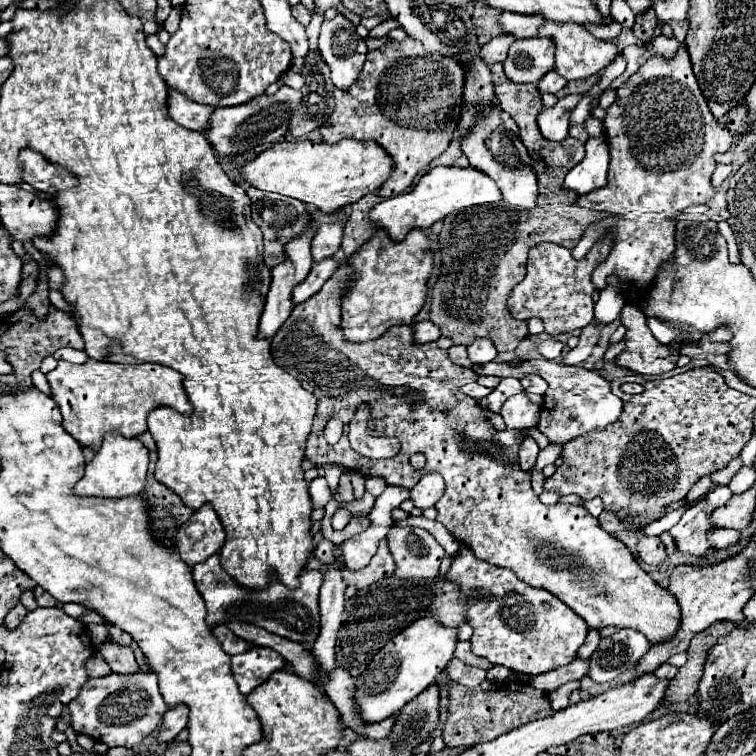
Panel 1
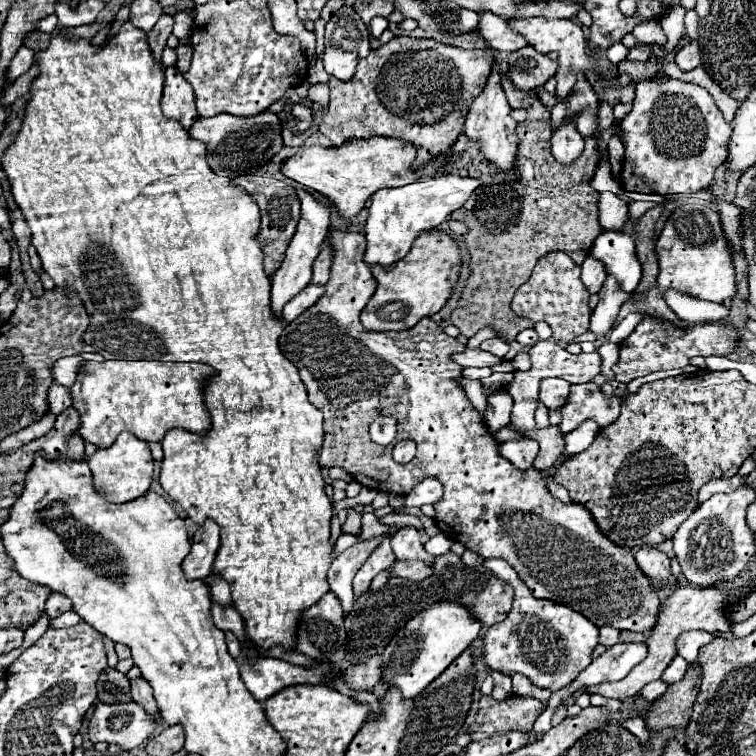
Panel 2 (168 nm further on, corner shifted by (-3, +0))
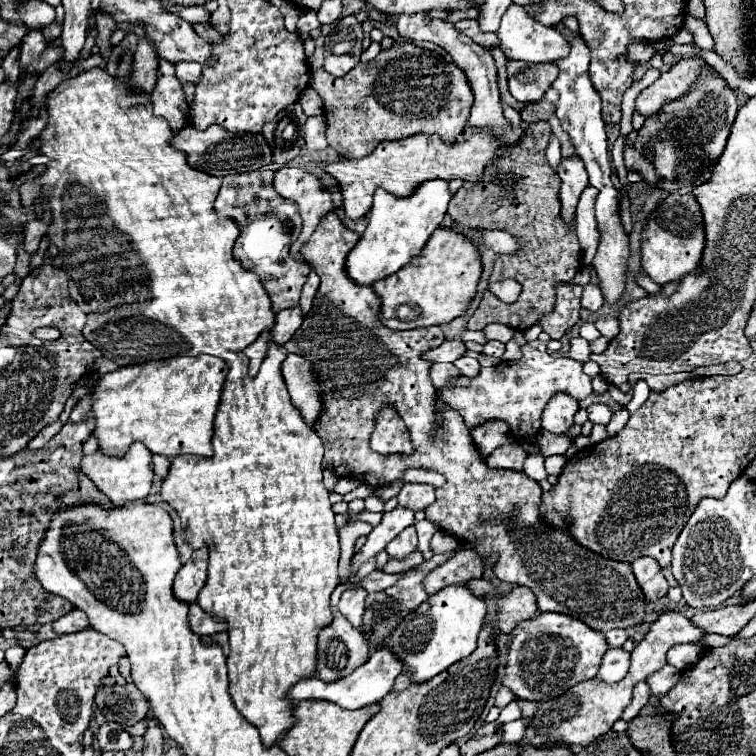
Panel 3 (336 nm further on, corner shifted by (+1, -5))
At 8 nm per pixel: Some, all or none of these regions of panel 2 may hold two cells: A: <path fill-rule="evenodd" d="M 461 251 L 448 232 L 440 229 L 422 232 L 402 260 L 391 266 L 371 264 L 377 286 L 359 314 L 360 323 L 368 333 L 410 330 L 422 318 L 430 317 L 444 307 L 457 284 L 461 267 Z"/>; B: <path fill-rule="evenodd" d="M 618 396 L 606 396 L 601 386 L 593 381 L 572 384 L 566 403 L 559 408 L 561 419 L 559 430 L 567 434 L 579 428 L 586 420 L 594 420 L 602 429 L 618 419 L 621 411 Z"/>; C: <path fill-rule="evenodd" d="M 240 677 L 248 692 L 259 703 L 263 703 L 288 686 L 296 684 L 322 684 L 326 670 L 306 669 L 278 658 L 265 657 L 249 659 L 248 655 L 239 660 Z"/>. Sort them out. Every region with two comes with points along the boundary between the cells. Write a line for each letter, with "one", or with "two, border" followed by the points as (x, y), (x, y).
A: one
B: one
C: one

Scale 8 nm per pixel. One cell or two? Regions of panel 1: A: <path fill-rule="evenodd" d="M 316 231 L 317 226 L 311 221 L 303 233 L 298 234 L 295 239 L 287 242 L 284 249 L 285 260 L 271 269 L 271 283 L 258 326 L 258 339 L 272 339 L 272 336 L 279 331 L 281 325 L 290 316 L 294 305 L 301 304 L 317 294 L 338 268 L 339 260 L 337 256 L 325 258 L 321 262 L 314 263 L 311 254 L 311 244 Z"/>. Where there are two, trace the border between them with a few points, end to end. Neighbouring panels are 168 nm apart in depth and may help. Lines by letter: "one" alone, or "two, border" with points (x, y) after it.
A: two, border (313, 262), (304, 279), (290, 292), (290, 299), (293, 305)

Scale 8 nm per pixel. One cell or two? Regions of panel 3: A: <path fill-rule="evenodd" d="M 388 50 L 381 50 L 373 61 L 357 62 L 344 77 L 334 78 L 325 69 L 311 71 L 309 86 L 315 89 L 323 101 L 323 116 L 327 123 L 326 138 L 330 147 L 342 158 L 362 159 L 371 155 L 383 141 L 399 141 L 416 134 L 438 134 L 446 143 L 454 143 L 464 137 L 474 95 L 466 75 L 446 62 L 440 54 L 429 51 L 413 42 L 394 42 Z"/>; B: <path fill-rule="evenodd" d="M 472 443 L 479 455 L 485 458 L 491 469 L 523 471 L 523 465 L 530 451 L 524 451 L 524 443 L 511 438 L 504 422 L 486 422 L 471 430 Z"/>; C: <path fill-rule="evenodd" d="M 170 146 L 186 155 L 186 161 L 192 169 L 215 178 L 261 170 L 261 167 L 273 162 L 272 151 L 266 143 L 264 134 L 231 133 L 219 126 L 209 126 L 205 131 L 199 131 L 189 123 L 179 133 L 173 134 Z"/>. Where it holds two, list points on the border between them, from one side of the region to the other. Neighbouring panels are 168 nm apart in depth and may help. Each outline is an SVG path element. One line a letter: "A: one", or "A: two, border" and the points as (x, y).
A: one
B: two, border (511, 438), (508, 442), (496, 447), (484, 457)
C: one

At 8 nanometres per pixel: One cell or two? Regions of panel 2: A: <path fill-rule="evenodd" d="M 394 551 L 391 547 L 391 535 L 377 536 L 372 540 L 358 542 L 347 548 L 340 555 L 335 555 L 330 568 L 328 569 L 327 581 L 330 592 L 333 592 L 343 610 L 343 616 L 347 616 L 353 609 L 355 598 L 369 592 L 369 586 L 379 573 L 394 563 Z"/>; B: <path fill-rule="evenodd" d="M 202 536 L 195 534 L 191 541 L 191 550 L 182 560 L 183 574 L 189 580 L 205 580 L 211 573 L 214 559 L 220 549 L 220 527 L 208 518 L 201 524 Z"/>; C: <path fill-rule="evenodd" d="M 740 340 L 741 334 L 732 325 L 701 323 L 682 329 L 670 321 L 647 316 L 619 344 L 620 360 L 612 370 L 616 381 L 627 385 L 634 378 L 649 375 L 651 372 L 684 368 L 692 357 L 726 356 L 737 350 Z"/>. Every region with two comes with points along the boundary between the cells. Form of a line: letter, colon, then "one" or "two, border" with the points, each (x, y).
A: two, border (384, 536), (353, 575), (352, 588), (355, 597)
B: one
C: one

